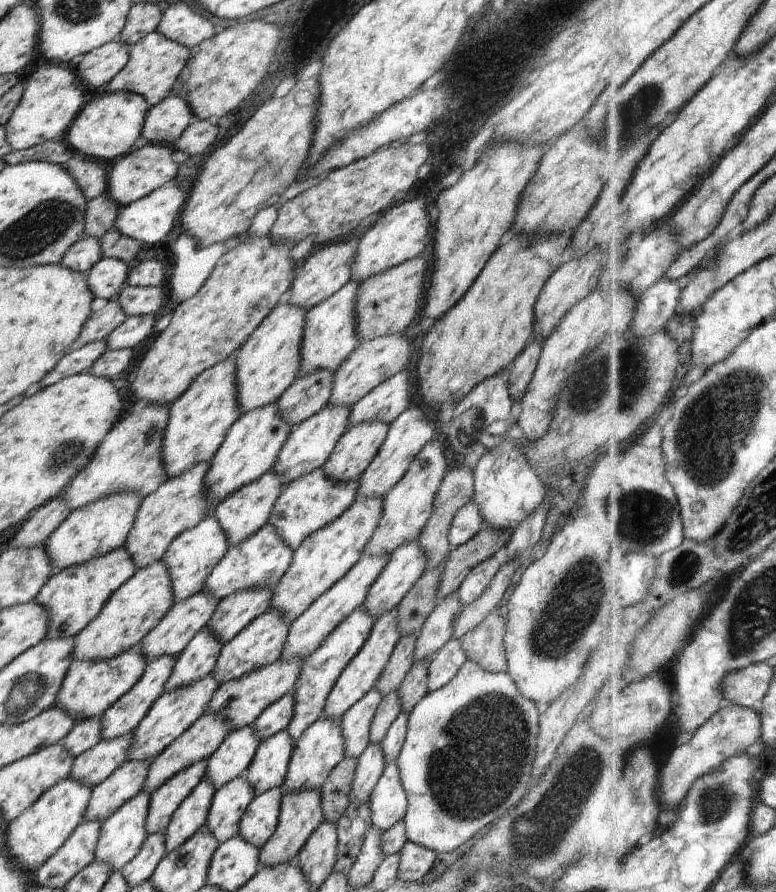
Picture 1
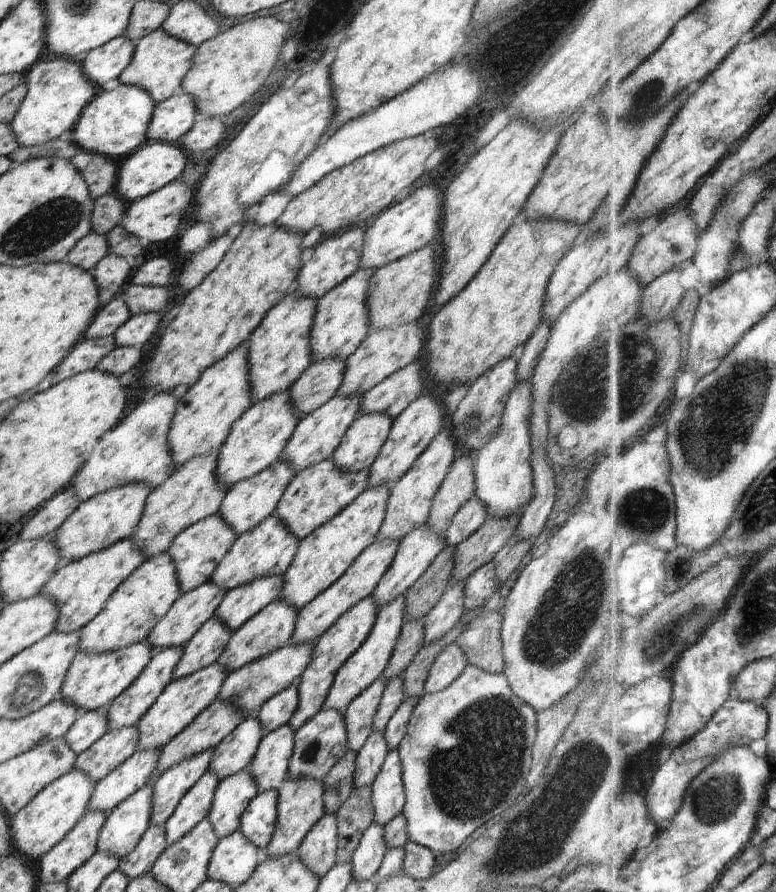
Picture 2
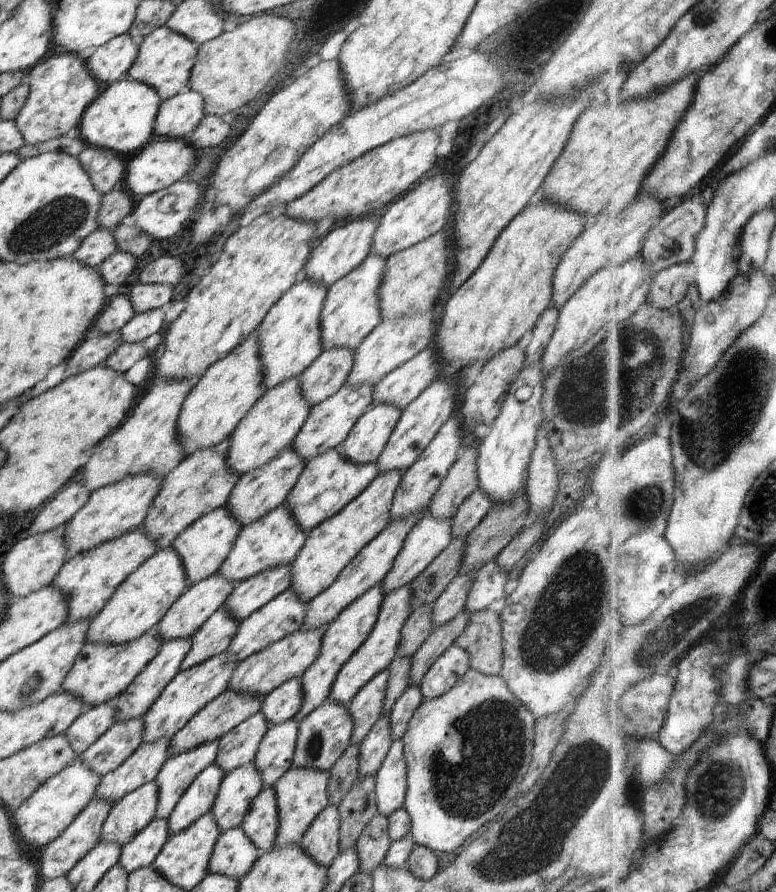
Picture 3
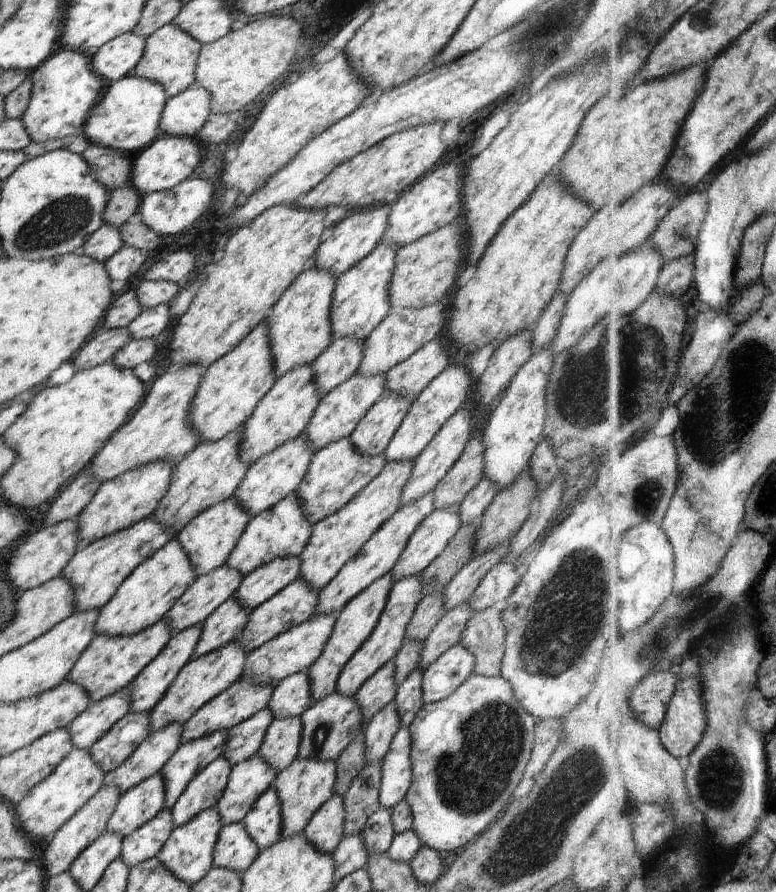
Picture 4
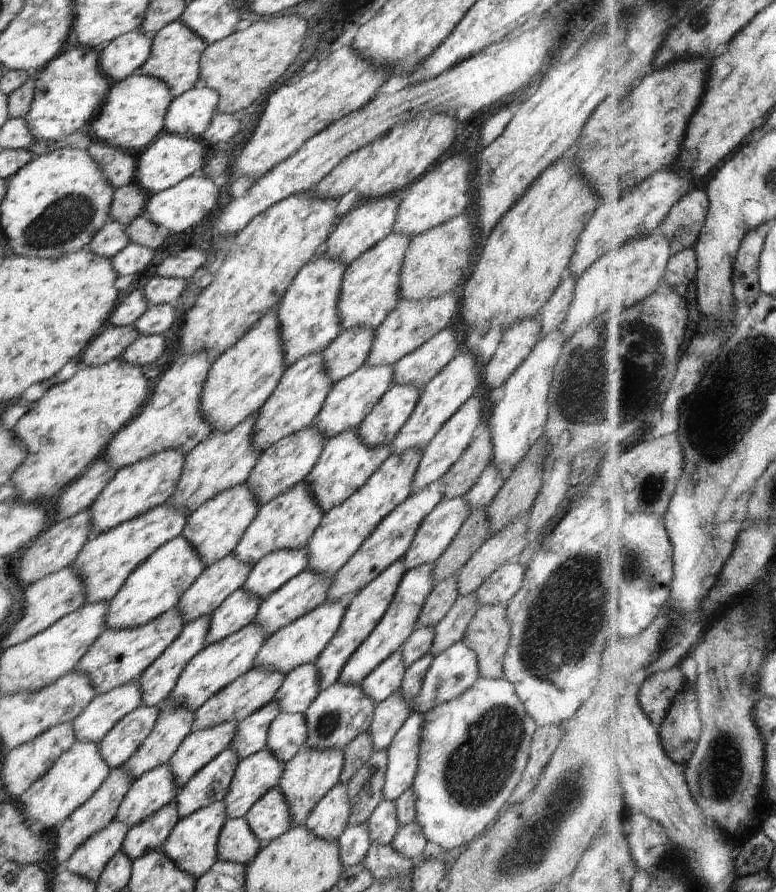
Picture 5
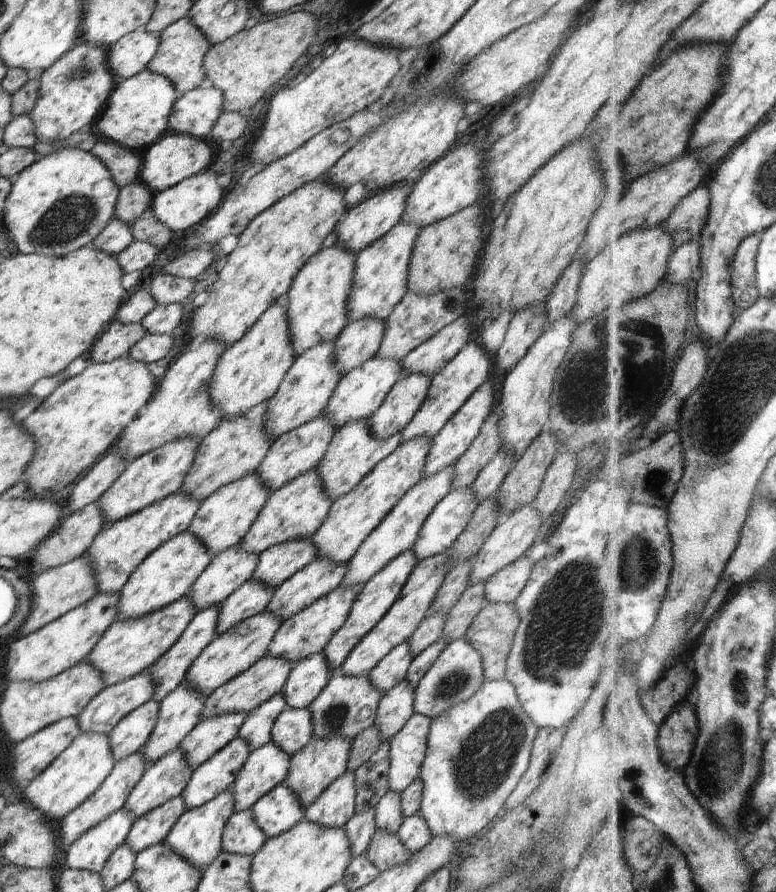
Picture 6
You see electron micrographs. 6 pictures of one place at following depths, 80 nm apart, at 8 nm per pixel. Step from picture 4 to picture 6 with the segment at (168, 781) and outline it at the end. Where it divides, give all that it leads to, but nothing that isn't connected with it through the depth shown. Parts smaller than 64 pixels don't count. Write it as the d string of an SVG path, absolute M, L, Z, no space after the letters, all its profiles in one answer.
M232 713L201 720L179 744L179 749L190 762L189 767L196 770L238 737L245 716L245 713Z

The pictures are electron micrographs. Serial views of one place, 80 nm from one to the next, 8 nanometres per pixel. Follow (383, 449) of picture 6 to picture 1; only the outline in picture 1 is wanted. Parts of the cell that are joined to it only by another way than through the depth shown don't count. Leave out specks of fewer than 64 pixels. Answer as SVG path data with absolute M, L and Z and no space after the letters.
M322 468L302 475L282 488L278 500L274 503L268 524L274 527L278 536L295 551L305 538L328 526L340 518L357 499L359 480L338 483L331 481Z

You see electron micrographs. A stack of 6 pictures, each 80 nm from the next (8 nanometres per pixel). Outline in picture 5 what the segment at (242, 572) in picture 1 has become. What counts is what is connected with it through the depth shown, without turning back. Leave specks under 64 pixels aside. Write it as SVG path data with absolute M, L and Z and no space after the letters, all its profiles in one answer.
M304 482L294 485L290 490L260 506L258 514L242 535L233 553L241 563L246 563L253 567L262 560L262 557L274 551L304 550L324 514L317 502Z

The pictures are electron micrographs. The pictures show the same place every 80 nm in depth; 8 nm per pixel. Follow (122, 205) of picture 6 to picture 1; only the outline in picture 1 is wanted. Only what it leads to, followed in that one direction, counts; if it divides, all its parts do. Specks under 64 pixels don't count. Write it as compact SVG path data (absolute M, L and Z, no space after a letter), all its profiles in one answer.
M108 192L89 200L83 220L85 236L99 239L114 228L119 208L119 204Z

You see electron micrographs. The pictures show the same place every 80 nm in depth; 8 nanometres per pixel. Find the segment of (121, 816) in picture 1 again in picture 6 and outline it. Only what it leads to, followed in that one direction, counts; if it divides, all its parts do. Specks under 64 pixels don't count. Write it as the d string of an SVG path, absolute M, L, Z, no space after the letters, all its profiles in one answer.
M178 748L152 763L131 790L123 808L140 818L173 798L180 797L193 770Z

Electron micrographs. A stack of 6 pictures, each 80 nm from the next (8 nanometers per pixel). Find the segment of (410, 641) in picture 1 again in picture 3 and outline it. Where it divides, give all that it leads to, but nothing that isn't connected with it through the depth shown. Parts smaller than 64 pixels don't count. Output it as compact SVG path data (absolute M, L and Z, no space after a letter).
M427 605L412 610L401 630L401 641L396 651L398 657L410 659L430 636L433 631L431 608L432 605Z

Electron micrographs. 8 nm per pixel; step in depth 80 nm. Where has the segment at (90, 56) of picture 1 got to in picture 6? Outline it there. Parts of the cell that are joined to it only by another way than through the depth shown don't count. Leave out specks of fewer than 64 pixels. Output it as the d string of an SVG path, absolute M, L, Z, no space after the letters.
M136 29L111 44L107 52L107 65L118 81L133 77L146 69L157 53L158 34Z

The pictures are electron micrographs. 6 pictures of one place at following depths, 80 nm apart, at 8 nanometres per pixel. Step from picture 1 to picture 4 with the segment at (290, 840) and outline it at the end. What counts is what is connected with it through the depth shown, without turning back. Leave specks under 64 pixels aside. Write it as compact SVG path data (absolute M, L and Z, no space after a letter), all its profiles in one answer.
M296 758L286 770L277 774L272 787L282 807L282 839L302 834L313 814L333 795L336 778L335 762Z

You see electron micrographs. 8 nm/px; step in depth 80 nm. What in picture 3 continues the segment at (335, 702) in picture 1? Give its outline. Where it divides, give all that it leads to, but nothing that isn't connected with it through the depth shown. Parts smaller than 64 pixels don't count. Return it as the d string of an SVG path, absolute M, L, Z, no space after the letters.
M409 585L393 590L384 596L372 632L362 643L362 646L358 647L358 650L338 671L327 700L328 702L341 703L346 707L363 686L366 686L377 674L389 668L394 657L397 656L396 651L398 643L401 641L402 627L412 612L412 600L413 596Z

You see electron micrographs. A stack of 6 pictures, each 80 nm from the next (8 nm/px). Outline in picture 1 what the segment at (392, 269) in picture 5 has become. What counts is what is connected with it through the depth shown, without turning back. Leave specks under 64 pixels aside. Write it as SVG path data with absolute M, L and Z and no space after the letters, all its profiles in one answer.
M350 280L324 302L306 310L301 342L301 361L296 379L301 379L304 375L316 371L335 371L359 344L355 318L355 302L359 284Z

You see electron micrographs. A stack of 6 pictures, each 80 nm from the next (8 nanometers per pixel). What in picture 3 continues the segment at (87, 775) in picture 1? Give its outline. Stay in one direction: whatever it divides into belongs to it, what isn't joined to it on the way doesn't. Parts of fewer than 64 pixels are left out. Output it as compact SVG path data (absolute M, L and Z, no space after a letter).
M142 719L114 723L94 744L79 754L97 775L118 768L143 742Z

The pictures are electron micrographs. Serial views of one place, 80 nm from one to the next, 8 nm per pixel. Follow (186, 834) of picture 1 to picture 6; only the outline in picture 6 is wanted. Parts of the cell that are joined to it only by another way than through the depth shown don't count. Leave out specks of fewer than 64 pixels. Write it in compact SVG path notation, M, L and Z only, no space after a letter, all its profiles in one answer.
M236 737L193 770L181 794L186 810L201 807L224 791L230 790L250 753L247 742Z

